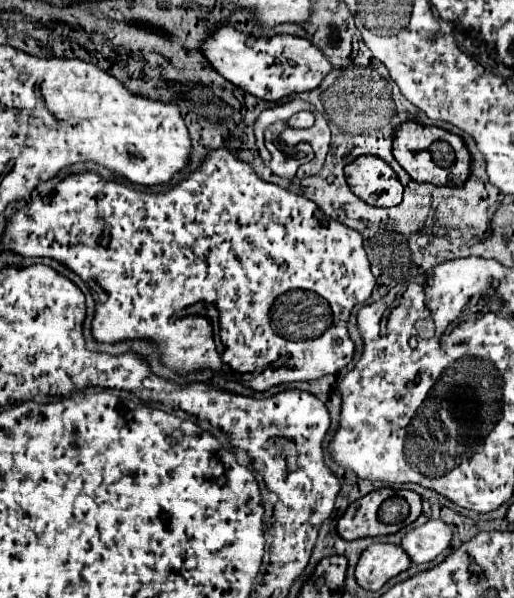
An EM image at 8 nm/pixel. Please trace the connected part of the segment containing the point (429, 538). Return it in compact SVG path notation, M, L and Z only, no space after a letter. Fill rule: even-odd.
M427 521L403 537L401 549L409 555L411 563L429 563L451 545L451 535L447 523Z

